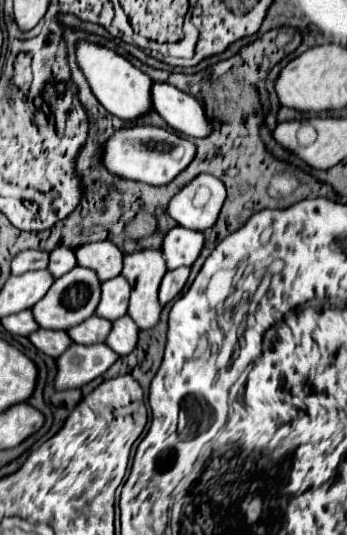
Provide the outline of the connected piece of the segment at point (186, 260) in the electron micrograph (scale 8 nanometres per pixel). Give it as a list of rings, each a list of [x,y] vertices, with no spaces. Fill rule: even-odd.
[[[172,228],[164,236],[162,252],[168,262],[168,270],[180,268],[180,266],[192,266],[200,252],[204,248],[204,234],[198,230],[188,230],[188,228]]]

